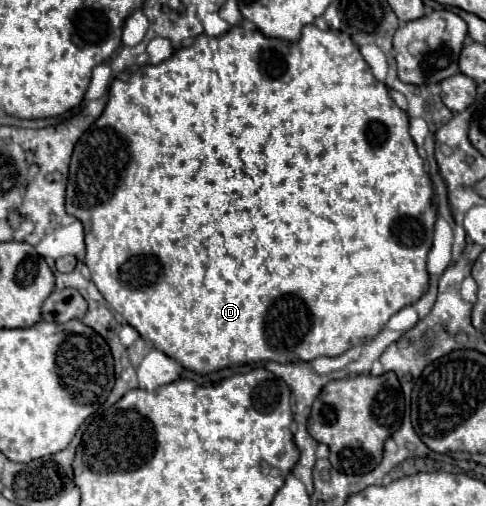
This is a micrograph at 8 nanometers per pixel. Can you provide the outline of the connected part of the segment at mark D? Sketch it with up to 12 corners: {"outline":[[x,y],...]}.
{"outline":[[340,31],[128,81],[66,211],[200,375],[428,287],[408,115]]}

